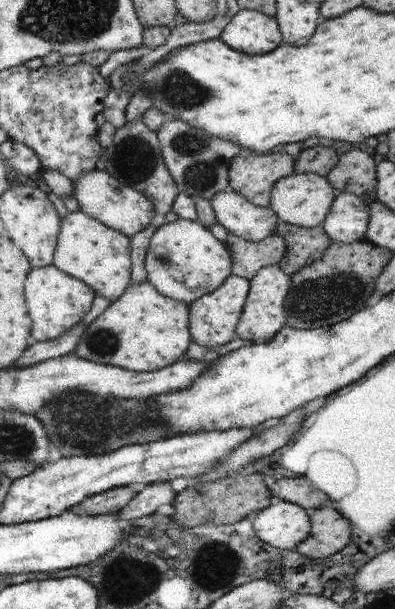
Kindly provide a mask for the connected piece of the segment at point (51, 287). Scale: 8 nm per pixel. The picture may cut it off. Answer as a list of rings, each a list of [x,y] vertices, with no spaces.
[[[54,265],[31,270],[26,279],[25,301],[32,319],[31,335],[36,342],[59,339],[75,327],[92,309],[95,292],[83,281],[72,278]]]

